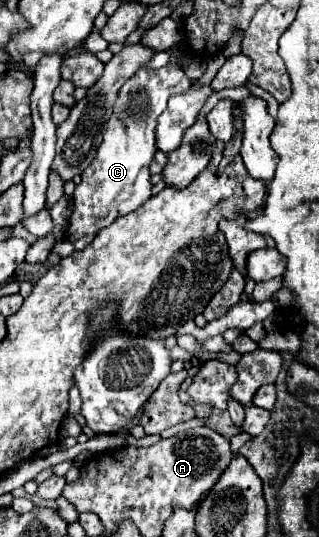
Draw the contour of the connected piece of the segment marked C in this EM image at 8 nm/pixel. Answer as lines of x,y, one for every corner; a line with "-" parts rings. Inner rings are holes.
164,66
158,70
138,70
118,92
114,112
108,120
104,140
98,146
96,158
82,172
82,182
74,190
74,210
68,220
66,236
76,250
86,248
92,238
110,226
118,212
142,206
152,194
150,164
156,154
156,120
166,110
172,94
182,94
190,88
190,78
178,66

